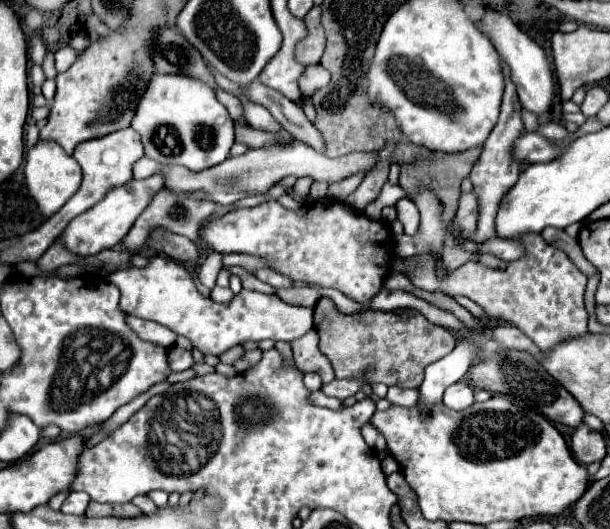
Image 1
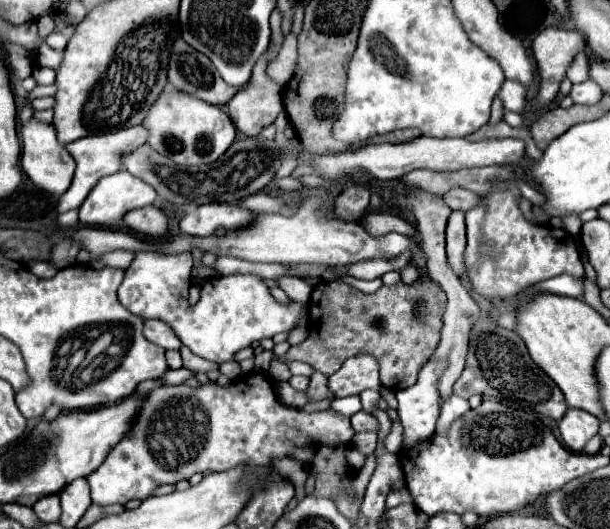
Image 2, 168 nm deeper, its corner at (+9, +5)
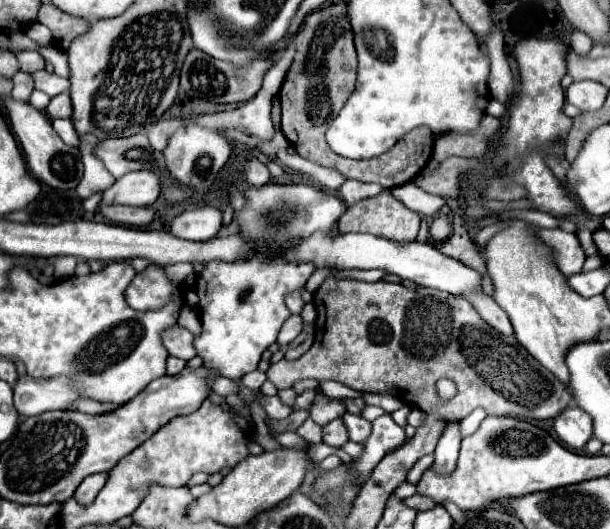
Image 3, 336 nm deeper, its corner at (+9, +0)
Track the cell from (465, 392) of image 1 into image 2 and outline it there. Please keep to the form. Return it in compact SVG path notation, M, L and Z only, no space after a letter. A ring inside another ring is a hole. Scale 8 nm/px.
M452 393L440 407L440 419L438 419L438 433L444 433L450 427L450 421L454 421L454 417L460 417L462 413L466 413L466 409L470 409L468 401L464 397L458 397L456 393Z

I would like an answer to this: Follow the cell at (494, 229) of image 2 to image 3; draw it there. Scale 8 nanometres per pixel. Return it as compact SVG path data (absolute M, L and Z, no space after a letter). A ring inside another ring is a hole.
M538 228L538 236L554 248L556 262L558 262L562 274L570 276L570 274L578 274L582 270L586 256L582 252L582 246L580 246L576 234L568 234L560 228L556 228L556 230Z

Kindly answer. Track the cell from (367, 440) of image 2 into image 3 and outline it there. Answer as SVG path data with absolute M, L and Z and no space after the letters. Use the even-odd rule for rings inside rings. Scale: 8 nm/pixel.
M384 414L372 422L372 434L364 444L364 454L356 460L356 476L364 482L368 474L374 470L378 460L392 452L394 448L402 446L406 442L404 428L398 426L390 414Z

